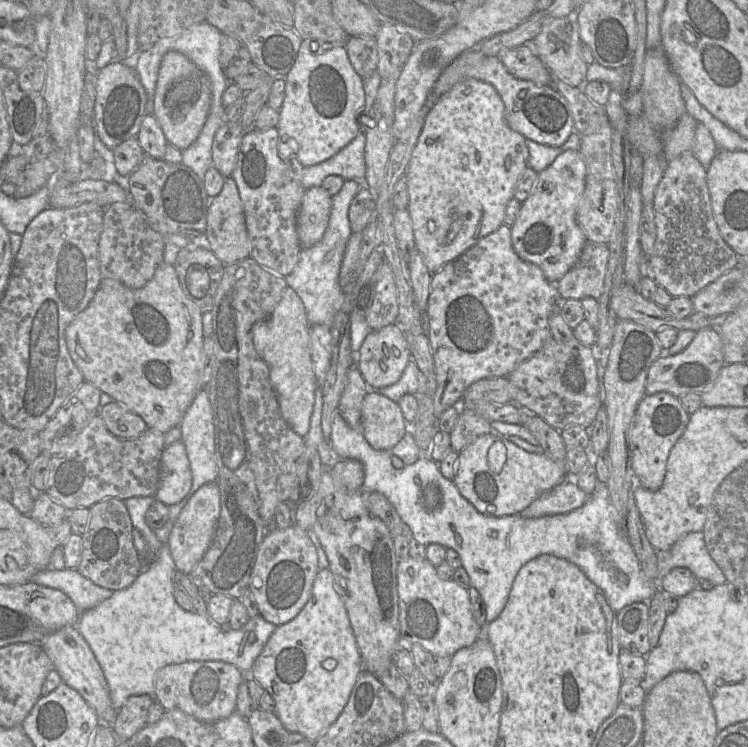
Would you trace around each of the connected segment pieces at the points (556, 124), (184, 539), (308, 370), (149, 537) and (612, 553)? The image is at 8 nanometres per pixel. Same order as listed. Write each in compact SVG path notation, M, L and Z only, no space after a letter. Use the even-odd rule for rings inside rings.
M466 52L454 59L435 82L427 104L433 105L454 84L475 78L491 84L500 95L506 111L508 125L526 139L539 144L562 146L574 132L572 113L566 99L551 85L537 85L510 74L497 56L484 56L476 65L466 63Z
M217 482L201 486L189 499L178 515L169 539L168 546L179 572L190 574L209 549L220 517L220 489Z
M289 286L271 316L255 323L252 339L259 356L269 367L269 377L275 391L282 417L299 436L309 431L310 418L315 402L317 380L310 352L310 333L307 313L297 293Z
M136 496L124 500L128 509L133 527L137 529L146 541L148 547L148 561L142 561L142 570L149 565L157 555L162 546L162 542L158 540L154 530L146 523L145 515L149 507L155 500L154 496Z
M338 410L332 414L330 444L338 458L357 459L362 463L362 495L372 492L383 494L403 523L408 525L417 542L425 546L437 543L459 554L470 585L480 593L485 603L487 624L503 611L520 568L543 554L566 559L578 566L603 592L616 613L634 602L648 602L660 590L662 578L675 567L688 568L698 580L710 580L715 586L727 581L709 554L702 531L683 535L667 551L656 551L659 585L647 580L624 529L622 516L611 502L607 484L598 481L597 477L595 490L587 501L568 513L538 518L524 518L519 514L495 517L478 512L459 493L453 481L441 474L439 464L427 455L403 469L395 469L391 463L391 450L372 448L362 431L351 428ZM620 575L628 577L625 587L619 586Z

